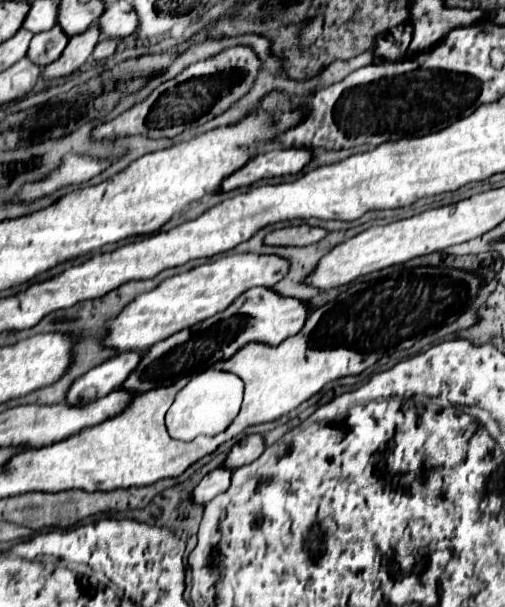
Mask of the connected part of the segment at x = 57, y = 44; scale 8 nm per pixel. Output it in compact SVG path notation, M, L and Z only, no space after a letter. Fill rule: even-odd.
M59 26L51 28L47 32L39 32L39 34L33 36L33 40L29 44L27 58L33 64L43 68L43 66L55 62L61 56L61 52L67 46L67 42L69 42L69 36L65 36L65 32Z

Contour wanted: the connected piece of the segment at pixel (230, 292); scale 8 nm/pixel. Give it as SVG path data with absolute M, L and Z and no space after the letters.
M243 252L243 254L223 256L215 262L205 262L187 272L175 274L163 280L155 290L141 294L139 298L135 298L131 304L125 306L125 310L111 322L105 346L115 348L119 352L153 346L159 340L165 340L167 336L183 328L191 328L199 320L207 320L223 312L223 308L229 308L233 300L239 298L247 288L275 286L287 276L289 268L291 264L283 256Z

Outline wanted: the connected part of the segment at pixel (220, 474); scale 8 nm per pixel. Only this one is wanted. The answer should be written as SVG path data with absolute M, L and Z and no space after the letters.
M215 468L209 474L203 476L203 480L197 484L197 488L191 494L193 504L205 506L207 502L211 502L215 496L219 496L221 492L225 492L229 488L231 482L231 470L227 468Z

